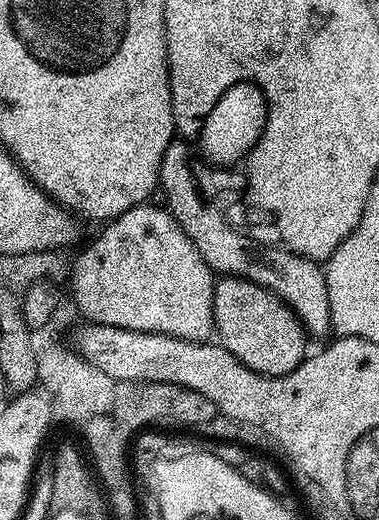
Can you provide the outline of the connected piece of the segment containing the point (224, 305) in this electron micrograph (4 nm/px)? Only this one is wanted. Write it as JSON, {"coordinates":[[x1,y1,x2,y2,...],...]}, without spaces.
{"coordinates":[[223,275,221,279,214,285,214,332,216,333,217,343,222,347,228,349,233,356,240,361,244,366,248,366,253,372,260,373,261,376,283,376,288,374,292,370,296,370,301,366,302,361,306,359,308,355,308,349,306,349,306,340,308,341,308,333,305,328,302,327,302,323,298,321,298,316,292,311,292,309,286,305,286,303,280,299,276,294,272,294,268,289,260,287,256,282,246,280,243,276,228,276]]}

